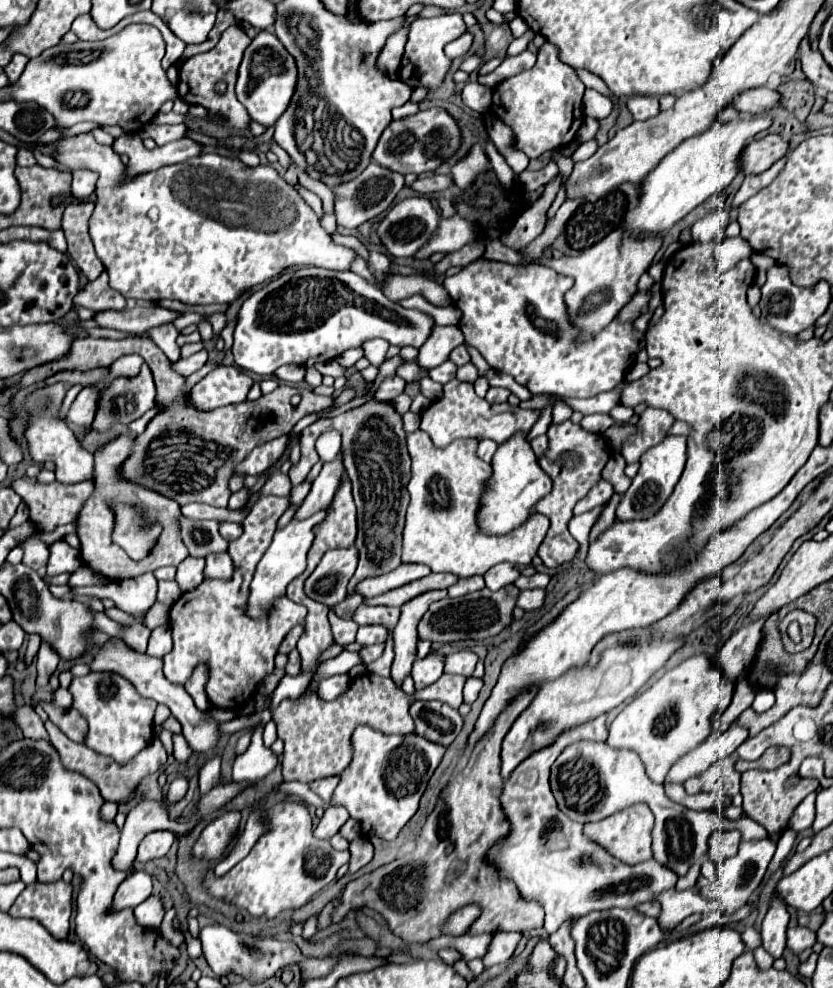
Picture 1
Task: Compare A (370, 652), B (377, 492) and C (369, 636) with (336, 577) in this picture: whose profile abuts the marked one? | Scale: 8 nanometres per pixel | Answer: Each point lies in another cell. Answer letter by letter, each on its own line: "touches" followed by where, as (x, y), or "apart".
A: apart
B: touches (355, 569)
C: apart

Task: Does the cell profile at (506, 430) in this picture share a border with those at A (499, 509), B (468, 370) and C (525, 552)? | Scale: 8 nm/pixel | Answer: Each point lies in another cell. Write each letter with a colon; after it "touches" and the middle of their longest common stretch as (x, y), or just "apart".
A: touches (512, 435)
B: touches (463, 381)
C: touches (445, 445)

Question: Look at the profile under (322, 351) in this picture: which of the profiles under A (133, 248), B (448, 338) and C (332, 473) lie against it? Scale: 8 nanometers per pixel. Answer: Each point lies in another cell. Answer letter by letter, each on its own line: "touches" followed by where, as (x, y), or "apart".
A: touches (300, 267)
B: touches (428, 338)
C: apart

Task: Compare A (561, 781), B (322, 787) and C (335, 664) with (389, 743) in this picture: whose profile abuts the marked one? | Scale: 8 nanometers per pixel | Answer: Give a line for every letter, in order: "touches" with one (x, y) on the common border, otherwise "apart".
A: apart
B: touches (334, 788)
C: apart

